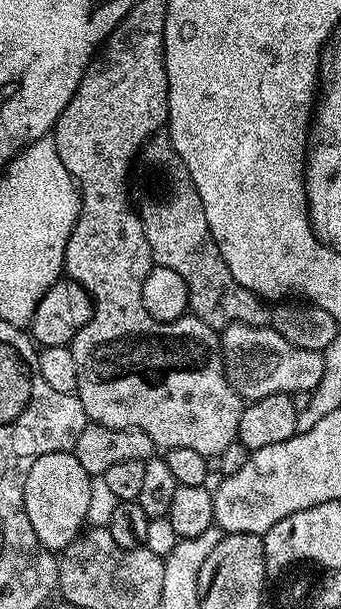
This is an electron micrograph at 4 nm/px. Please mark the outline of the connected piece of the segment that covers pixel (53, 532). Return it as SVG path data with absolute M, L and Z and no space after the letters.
M71 451L41 455L33 467L29 467L23 488L25 515L29 515L29 523L33 523L37 539L47 549L62 551L84 532L89 515L91 478L92 474L87 473L81 463L77 463Z

